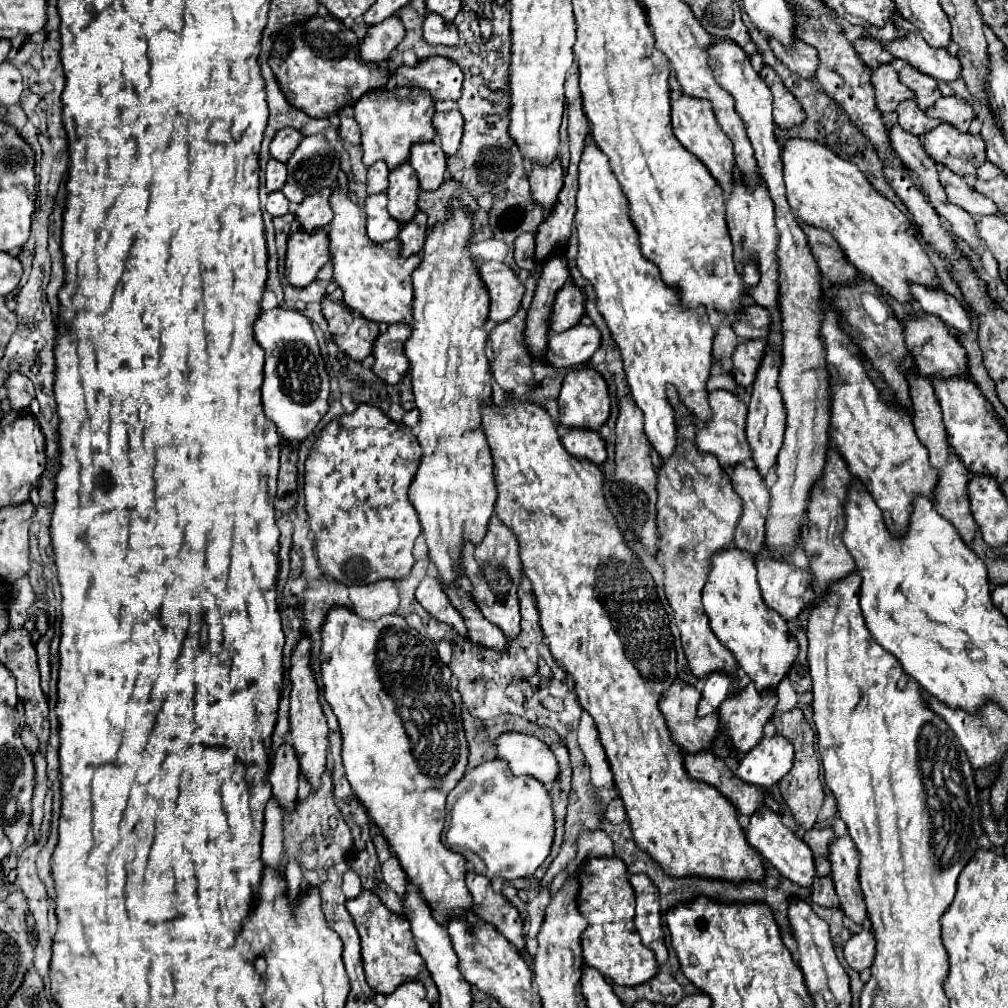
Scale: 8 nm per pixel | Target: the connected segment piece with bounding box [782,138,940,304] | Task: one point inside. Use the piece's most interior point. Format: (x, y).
(824, 190)

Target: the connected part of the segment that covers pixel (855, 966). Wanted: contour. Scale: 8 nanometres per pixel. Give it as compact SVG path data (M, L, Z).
M870 928L862 930L860 934L854 934L846 946L844 946L844 958L848 962L848 966L856 972L862 972L866 968L872 966L872 960L874 960L874 942L872 936L870 936Z

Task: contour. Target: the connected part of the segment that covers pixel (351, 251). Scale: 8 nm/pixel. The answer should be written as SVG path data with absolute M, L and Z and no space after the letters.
M334 188L330 198L334 220L330 222L330 258L334 264L334 280L344 290L344 302L348 308L358 310L360 316L372 322L396 324L412 322L412 298L414 288L410 274L420 266L420 256L402 258L400 242L390 240L376 244L366 236L366 212L352 202L348 188Z

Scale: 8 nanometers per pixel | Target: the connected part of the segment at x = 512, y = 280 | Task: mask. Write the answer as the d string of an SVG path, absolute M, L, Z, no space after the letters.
M486 262L480 266L480 276L490 292L490 320L506 322L512 318L524 298L524 284L514 274L514 270L504 262Z

